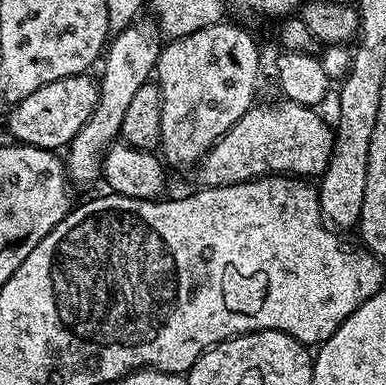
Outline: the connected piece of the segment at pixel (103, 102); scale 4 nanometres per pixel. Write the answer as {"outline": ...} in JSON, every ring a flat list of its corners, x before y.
{"outline":[[138,18,108,40,107,50,100,64,102,67,97,84,97,104,91,117,87,117,87,125,83,125,79,133,75,133,63,155,65,174,68,175,70,184,77,186,78,183,79,186,85,187,96,179,98,182,102,158,107,148,120,136,123,117,131,100,144,83,150,82,154,74,157,58,161,55,163,39,156,22,152,18,145,18]]}

